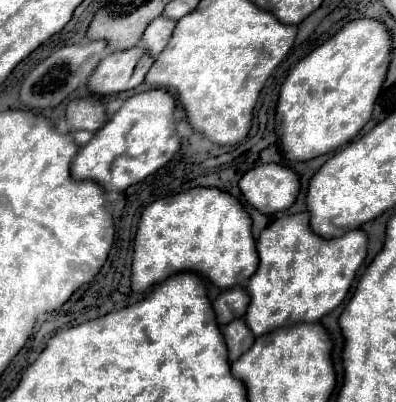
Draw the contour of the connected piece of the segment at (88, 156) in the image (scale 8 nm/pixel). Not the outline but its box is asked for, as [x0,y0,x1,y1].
[71,88,181,192]

